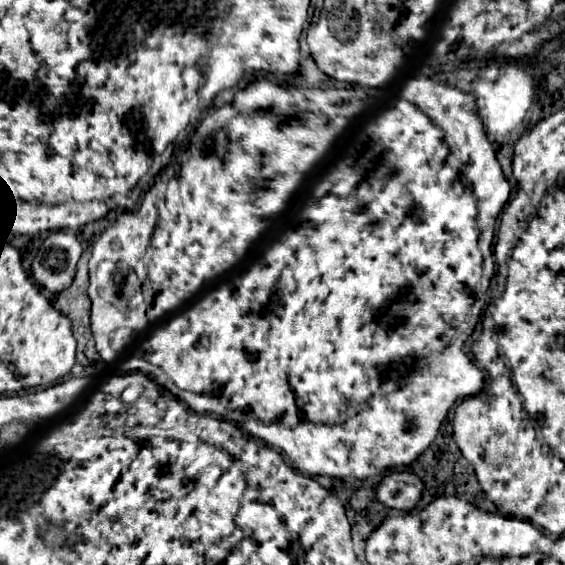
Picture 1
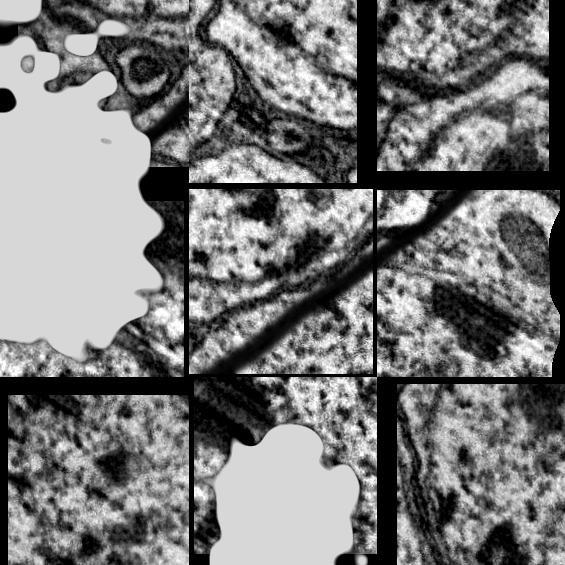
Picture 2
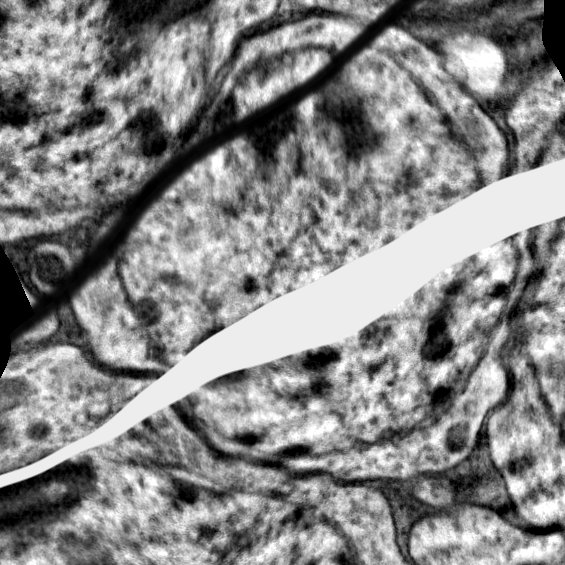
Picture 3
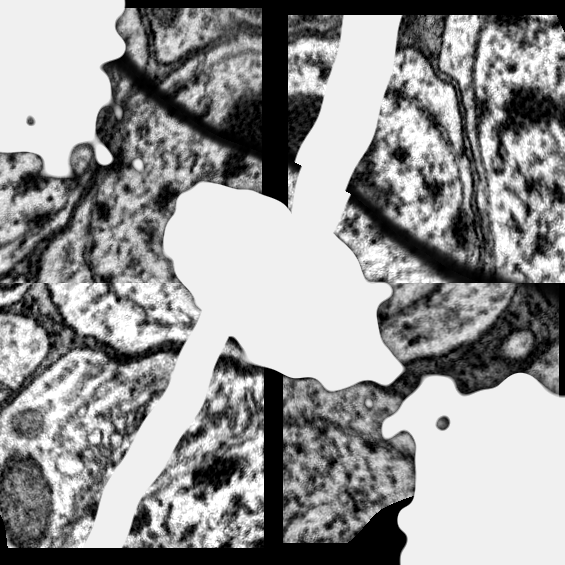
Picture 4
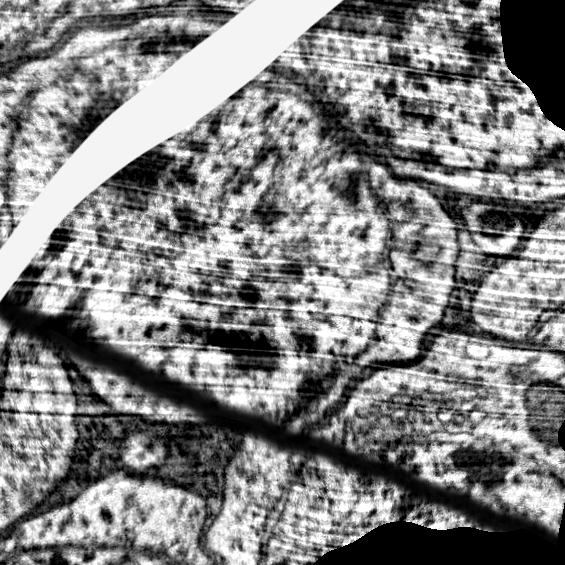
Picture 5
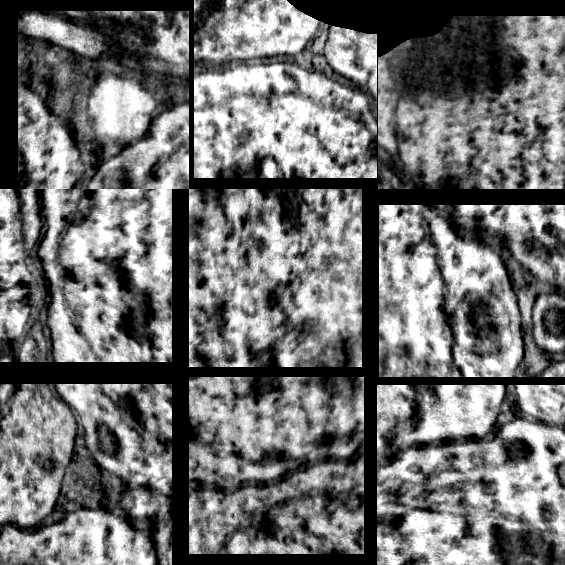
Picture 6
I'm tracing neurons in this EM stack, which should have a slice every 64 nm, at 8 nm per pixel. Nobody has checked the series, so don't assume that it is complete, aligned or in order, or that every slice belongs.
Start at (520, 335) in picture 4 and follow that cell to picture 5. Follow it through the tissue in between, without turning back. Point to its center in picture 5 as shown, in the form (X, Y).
(138, 453)

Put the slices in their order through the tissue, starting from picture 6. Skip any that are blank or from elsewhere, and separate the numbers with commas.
6, 3, 1, 2, 5, 4

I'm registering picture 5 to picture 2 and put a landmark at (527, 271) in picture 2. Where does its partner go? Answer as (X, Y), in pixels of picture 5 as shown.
(540, 419)

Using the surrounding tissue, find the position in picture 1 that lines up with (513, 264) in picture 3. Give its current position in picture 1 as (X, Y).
(478, 267)

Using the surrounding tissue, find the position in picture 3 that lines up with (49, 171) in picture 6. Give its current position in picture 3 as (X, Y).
(538, 127)

